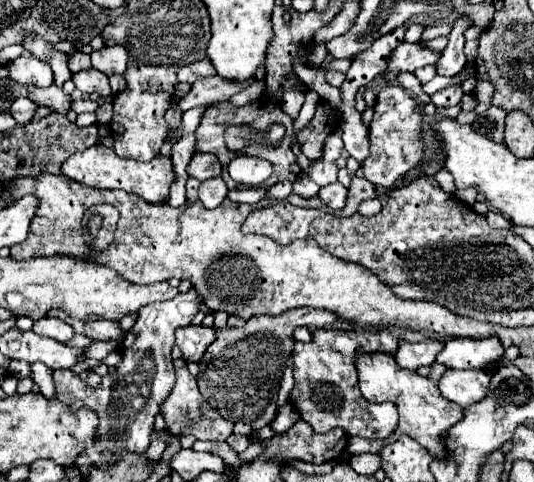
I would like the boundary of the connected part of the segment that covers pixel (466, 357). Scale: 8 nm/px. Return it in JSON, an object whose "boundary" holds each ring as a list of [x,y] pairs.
{"boundary":[[[487,336],[479,340],[455,338],[445,344],[443,352],[437,356],[437,362],[455,370],[485,368],[487,362],[497,362],[503,352],[505,346],[497,336]]]}

